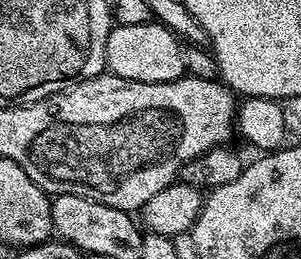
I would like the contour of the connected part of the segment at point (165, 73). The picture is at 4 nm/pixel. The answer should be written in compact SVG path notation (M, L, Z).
M154 20L137 23L137 27L115 25L105 43L106 72L137 83L169 83L184 76L181 41L170 29Z

